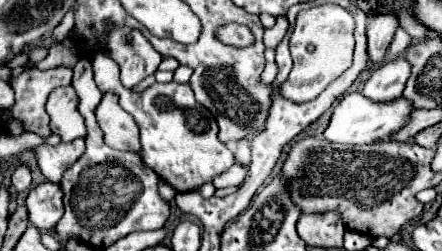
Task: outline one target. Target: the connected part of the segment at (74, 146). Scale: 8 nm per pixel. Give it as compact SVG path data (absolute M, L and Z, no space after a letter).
M74 139L70 143L60 143L56 147L52 145L40 145L34 149L36 161L40 165L40 171L48 181L58 183L62 179L62 173L78 161L78 157L84 153L84 139Z

